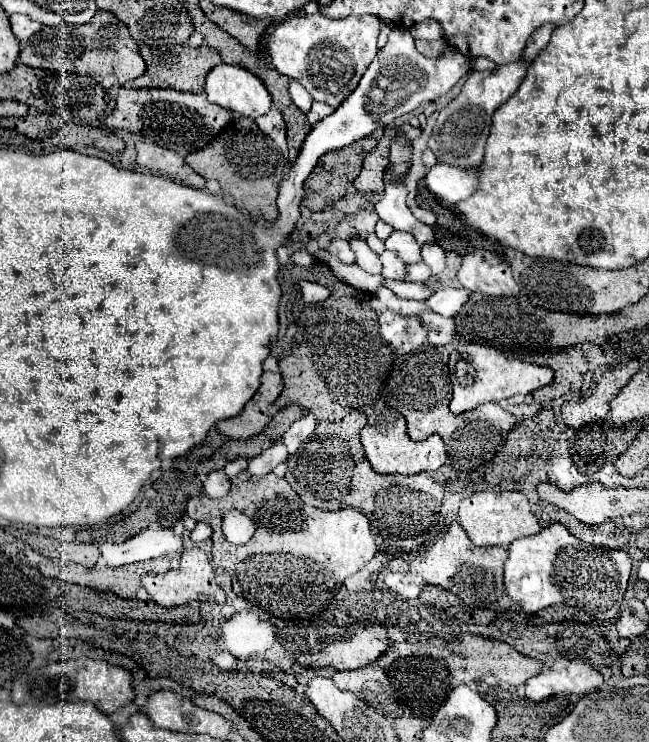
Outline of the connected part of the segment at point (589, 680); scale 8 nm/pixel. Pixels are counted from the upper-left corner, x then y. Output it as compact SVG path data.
M558 659L550 669L544 669L526 683L526 697L536 703L560 693L582 697L598 691L602 683L604 675L590 665Z

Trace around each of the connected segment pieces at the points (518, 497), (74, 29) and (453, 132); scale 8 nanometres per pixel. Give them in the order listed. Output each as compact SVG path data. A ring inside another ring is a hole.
M476 491L458 505L458 523L474 545L510 545L514 539L536 535L542 525L532 513L530 501L520 491Z
M98 11L92 17L92 21L80 25L72 25L72 23L60 23L52 27L46 25L40 33L28 39L26 47L22 47L20 61L28 67L94 77L104 89L122 87L126 81L140 77L146 69L146 63L138 53L138 45L130 37L126 25L120 23L108 11Z
M514 61L508 65L498 65L492 71L472 71L464 83L460 95L450 101L438 115L428 147L436 153L438 161L460 167L476 167L482 163L486 139L492 125L492 113L518 89L526 77L530 61Z

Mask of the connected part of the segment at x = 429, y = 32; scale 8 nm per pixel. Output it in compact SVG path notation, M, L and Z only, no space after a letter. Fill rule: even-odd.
M436 21L418 23L410 29L410 33L412 33L414 39L420 39L420 41L438 41L438 39L442 39L442 29L440 29L440 25L436 25Z

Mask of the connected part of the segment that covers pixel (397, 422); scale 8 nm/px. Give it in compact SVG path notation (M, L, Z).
M384 401L370 413L366 413L368 423L362 429L362 447L366 459L370 461L372 469L382 475L400 473L400 475L416 475L422 471L436 471L446 465L448 455L444 449L444 441L439 435L431 435L426 441L412 441L406 435L406 419L396 411L390 409Z

